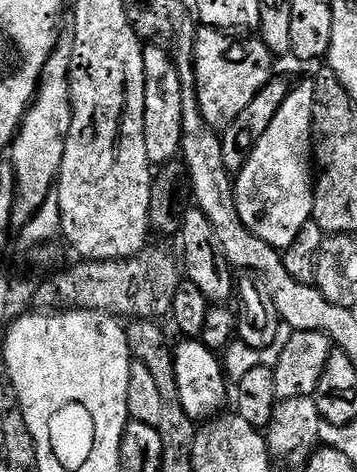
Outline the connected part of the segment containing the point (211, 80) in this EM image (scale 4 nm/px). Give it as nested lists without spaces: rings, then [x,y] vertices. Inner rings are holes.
[[[206,25],[201,26],[195,32],[194,81],[197,99],[204,119],[211,127],[219,131],[227,129],[232,123],[236,123],[240,111],[244,111],[244,107],[248,107],[248,103],[252,103],[252,99],[256,99],[258,92],[275,76],[274,62],[276,62],[276,57],[271,53],[261,36],[234,36],[238,35],[225,29],[210,28]]]

